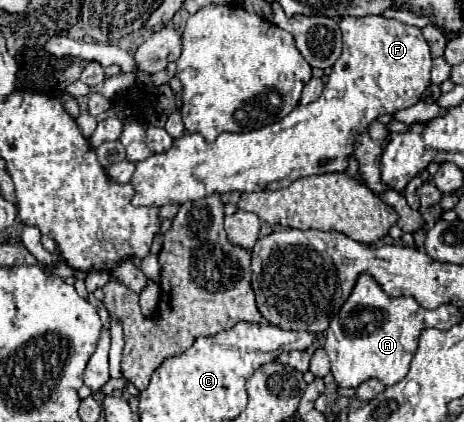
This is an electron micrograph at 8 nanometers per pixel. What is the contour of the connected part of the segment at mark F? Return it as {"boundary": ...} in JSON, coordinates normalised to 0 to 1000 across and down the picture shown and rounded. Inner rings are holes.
{"boundary":[[[787,38],[787,43],[739,43],[739,128],[722,147],[718,171],[700,199],[688,237],[670,246],[644,246],[610,284],[541,308],[541,313],[481,313],[463,336],[442,336],[429,318],[399,318],[394,327],[373,332],[369,355],[356,365],[330,365],[308,384],[295,384],[287,412],[291,441],[291,488],[356,488],[364,479],[407,479],[429,474],[459,455],[563,455],[563,450],[606,450],[627,441],[636,427],[705,412],[705,408],[744,408],[752,374],[765,365],[769,327],[791,313],[791,303],[821,275],[873,261],[907,237],[925,204],[929,171],[929,123],[925,104],[907,81],[907,66],[877,62],[869,52],[825,43],[825,38]]]}

